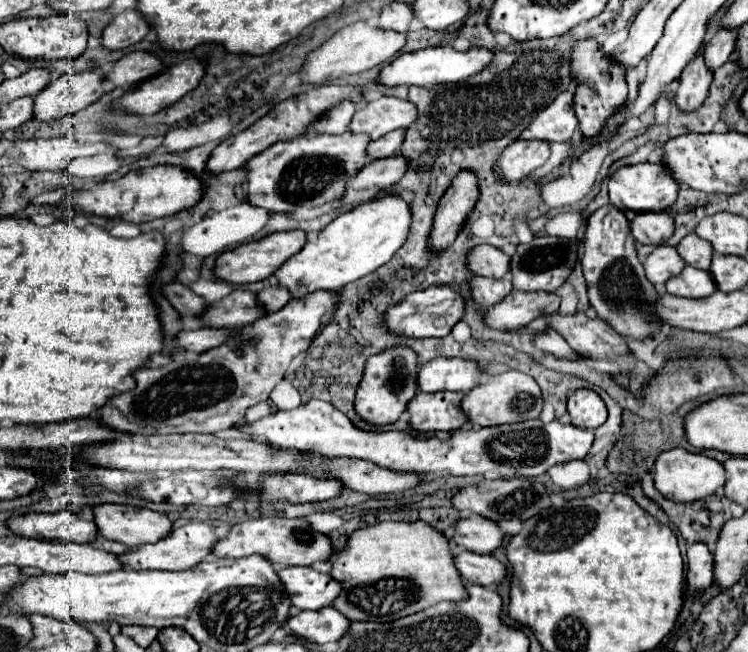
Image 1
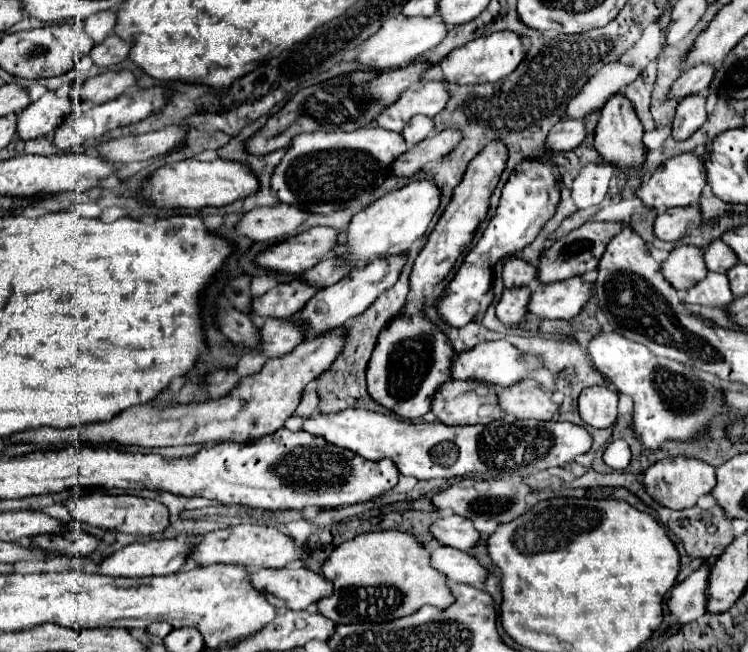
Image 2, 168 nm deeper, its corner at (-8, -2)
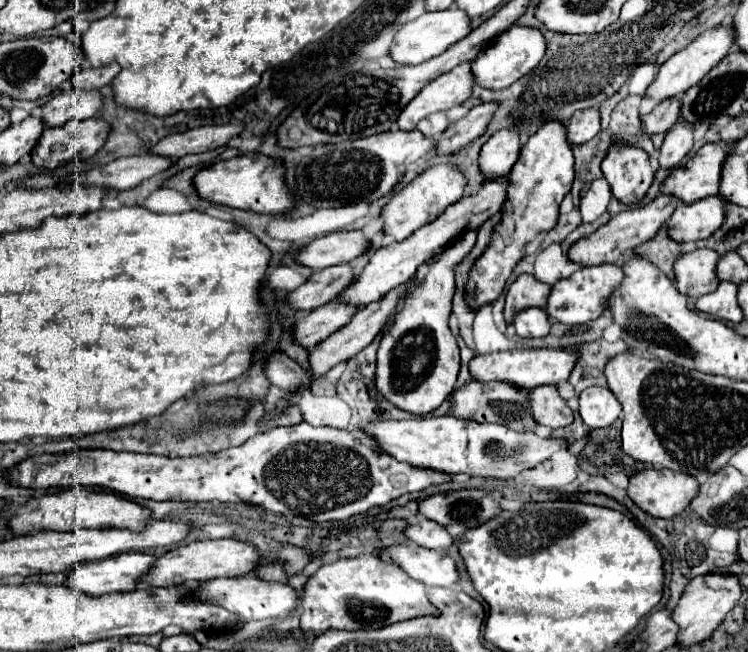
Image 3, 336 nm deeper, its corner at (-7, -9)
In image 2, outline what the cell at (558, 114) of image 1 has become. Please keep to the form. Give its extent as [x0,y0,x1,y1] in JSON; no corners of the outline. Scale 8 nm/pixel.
[564,59,642,119]

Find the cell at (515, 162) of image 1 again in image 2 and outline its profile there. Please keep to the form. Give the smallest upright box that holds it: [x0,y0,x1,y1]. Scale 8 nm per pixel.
[544,119,586,153]

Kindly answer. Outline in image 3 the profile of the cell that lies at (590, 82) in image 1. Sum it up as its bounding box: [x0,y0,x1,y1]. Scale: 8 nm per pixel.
[601,144,653,204]

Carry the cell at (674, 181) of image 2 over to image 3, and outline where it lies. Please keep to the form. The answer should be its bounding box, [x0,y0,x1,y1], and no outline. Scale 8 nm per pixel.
[661,140,731,204]

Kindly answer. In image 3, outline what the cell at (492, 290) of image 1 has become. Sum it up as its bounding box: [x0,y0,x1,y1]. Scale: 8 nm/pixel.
[513,308,549,338]

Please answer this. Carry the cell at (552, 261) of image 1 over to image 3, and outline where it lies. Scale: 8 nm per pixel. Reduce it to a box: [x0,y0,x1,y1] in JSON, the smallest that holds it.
[569,194,679,266]

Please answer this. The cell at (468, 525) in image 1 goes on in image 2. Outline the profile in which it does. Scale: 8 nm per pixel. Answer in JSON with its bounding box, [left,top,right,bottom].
[430,515,480,551]

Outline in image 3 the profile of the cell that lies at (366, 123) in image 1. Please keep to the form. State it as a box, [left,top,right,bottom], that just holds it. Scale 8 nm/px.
[397,62,475,130]

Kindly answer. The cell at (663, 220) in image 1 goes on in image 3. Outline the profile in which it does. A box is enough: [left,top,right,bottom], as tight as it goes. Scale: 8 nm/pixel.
[667,196,727,242]

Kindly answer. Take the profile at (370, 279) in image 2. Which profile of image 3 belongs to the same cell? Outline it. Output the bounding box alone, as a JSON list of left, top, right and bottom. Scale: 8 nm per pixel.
[341,176,509,306]

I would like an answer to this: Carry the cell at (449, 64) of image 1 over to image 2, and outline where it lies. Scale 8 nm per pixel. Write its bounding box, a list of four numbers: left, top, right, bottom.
[440,31,524,85]

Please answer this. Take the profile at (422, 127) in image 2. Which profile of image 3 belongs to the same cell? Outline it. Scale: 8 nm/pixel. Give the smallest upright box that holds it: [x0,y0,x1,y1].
[417,112,449,138]

